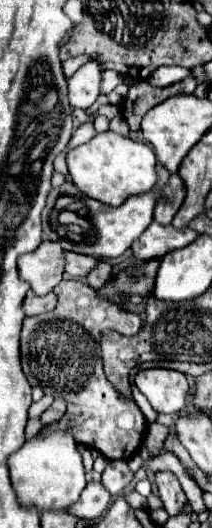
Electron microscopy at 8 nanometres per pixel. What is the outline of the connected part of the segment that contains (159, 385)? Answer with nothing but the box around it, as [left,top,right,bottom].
[135,369,191,413]

